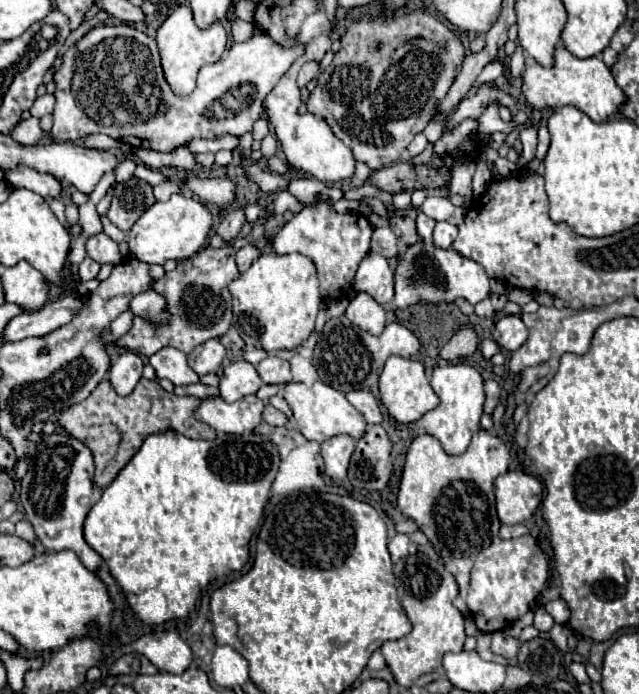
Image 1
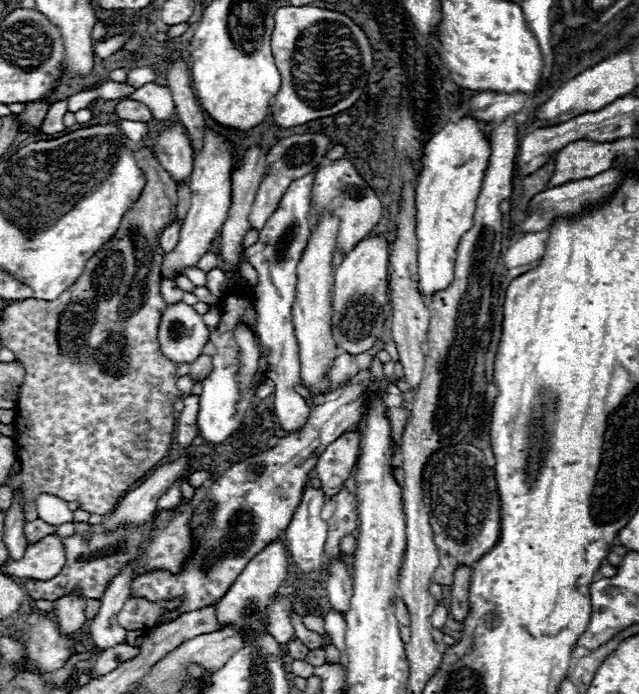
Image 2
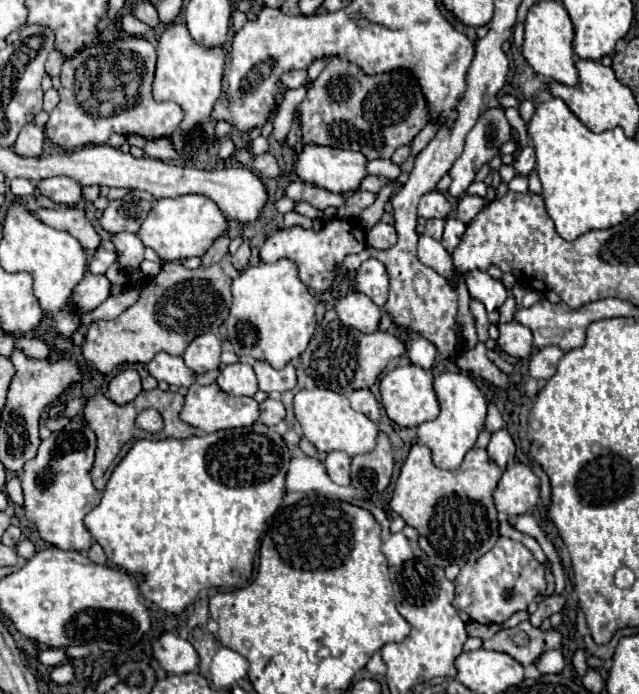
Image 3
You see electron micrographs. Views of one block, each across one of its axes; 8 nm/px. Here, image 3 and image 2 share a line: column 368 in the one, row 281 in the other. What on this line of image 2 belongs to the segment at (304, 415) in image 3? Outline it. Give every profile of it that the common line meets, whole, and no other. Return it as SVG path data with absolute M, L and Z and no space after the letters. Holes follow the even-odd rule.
M472 116L448 122L424 146L422 170L416 186L416 236L418 236L418 290L426 298L444 290L454 280L456 248L466 230L472 226L476 198L490 160L486 132Z

